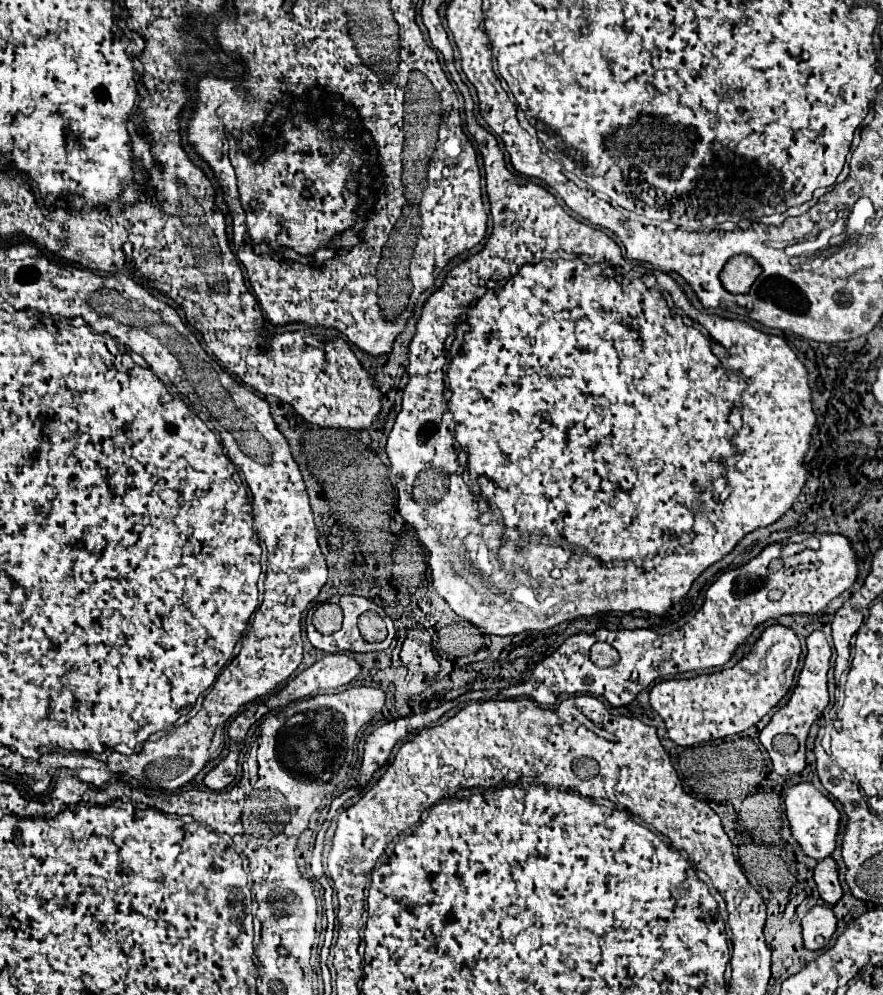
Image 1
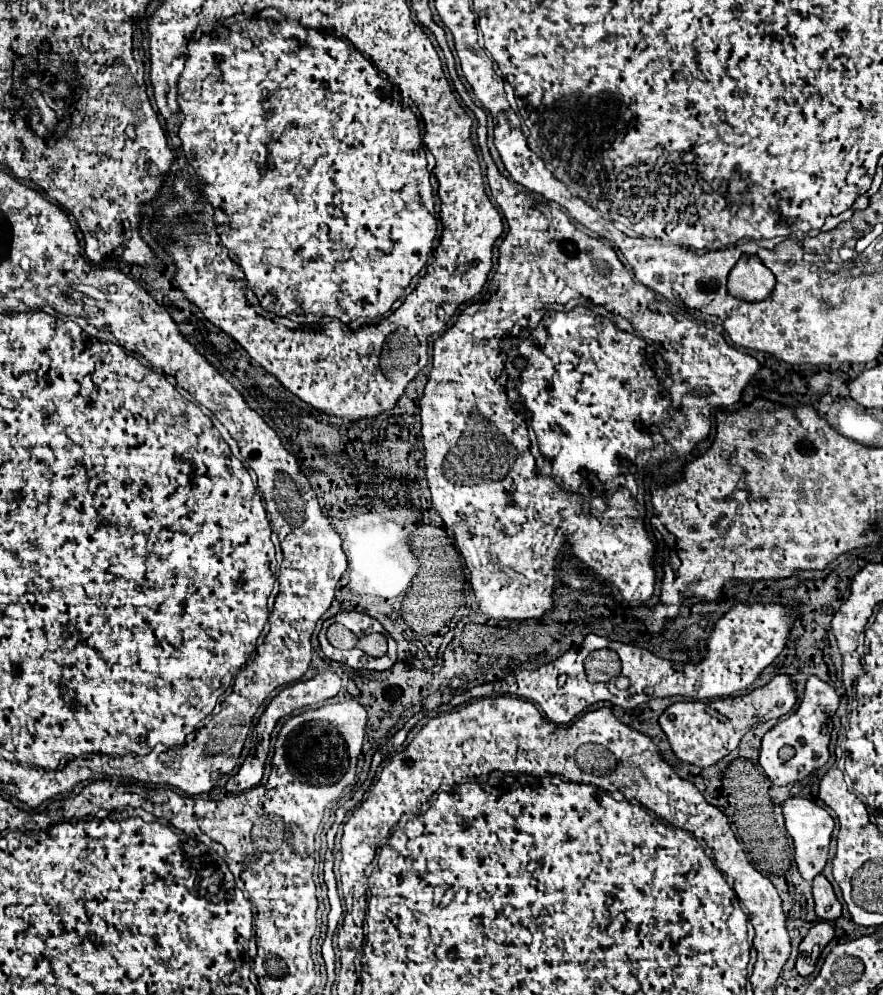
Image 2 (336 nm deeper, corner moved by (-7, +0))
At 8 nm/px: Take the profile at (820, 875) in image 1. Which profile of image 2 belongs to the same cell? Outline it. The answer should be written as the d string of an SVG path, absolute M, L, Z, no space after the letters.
M823 874L813 878L813 898L815 898L815 912L819 918L837 920L841 916L841 904L833 892L833 886Z

